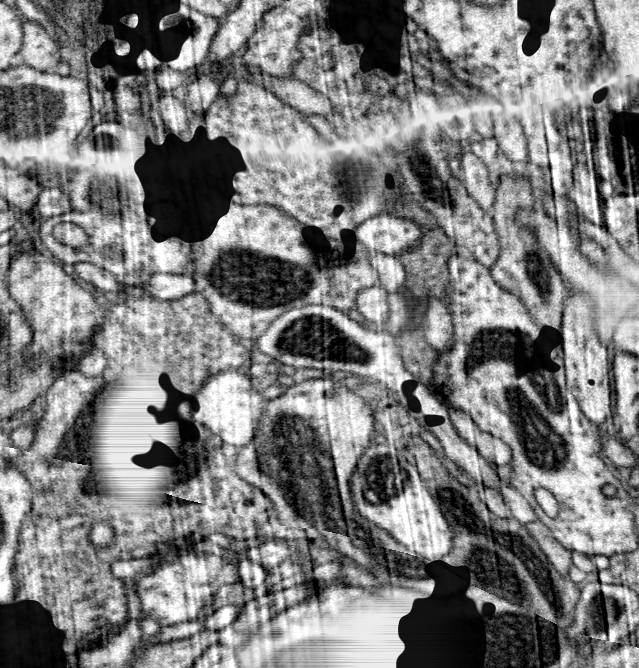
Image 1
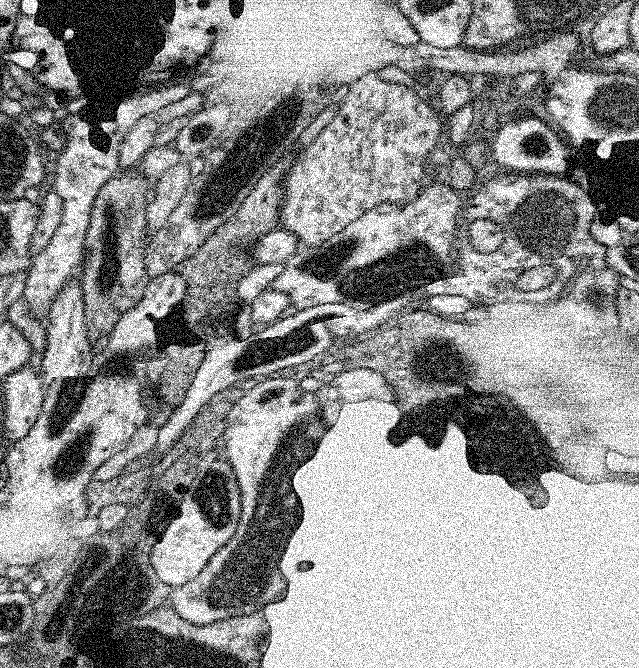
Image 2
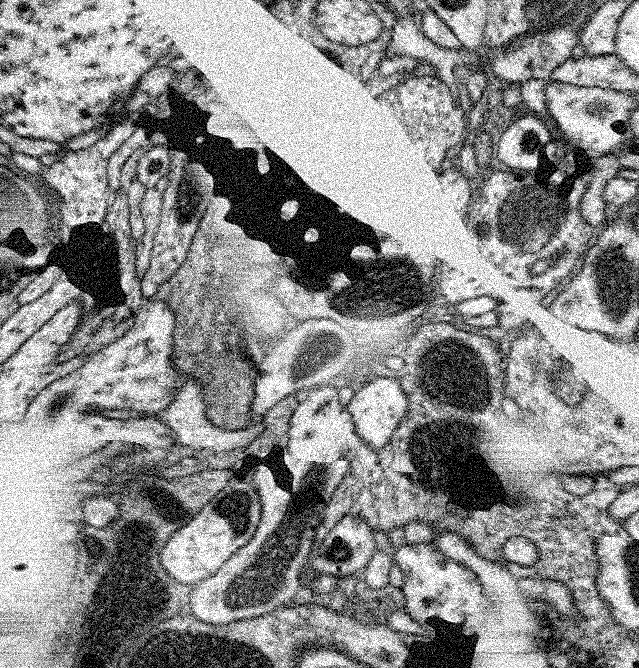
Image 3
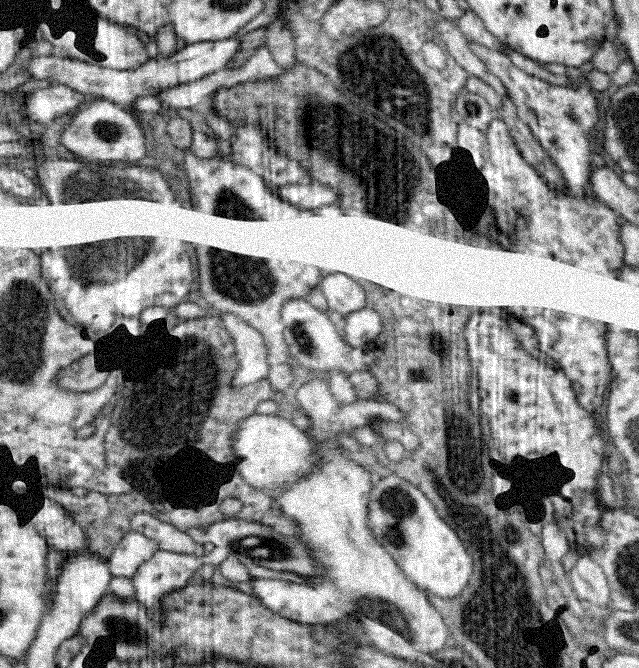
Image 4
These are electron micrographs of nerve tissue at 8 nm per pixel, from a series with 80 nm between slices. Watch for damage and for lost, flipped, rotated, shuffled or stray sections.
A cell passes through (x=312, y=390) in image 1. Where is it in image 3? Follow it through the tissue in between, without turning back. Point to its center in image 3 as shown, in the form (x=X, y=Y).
(x=300, y=482)

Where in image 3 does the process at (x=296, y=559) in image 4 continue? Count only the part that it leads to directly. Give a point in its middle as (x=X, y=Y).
(x=346, y=548)

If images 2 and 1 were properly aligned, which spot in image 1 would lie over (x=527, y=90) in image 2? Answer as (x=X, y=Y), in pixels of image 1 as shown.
(x=112, y=98)

